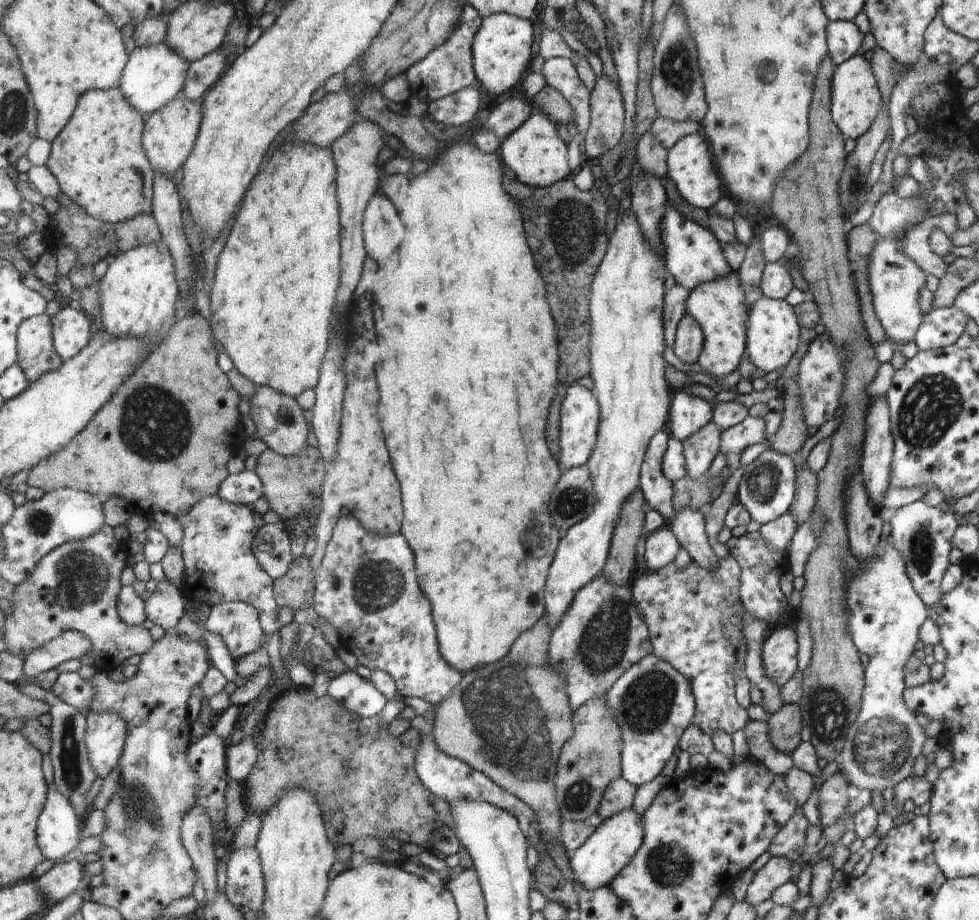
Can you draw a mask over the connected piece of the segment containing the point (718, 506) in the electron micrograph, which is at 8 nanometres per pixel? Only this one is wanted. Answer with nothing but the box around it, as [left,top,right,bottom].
[704,467,744,542]

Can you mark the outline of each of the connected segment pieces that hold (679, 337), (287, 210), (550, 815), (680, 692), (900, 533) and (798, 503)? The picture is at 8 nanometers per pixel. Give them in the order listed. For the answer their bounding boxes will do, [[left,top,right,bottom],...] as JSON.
[[673,312,706,364],[209,138,342,397],[434,614,574,842],[606,653,696,787],[890,501,958,608],[789,462,817,525]]

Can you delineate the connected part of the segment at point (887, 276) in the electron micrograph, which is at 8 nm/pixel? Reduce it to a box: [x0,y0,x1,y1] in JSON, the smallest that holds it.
[868,226,926,344]

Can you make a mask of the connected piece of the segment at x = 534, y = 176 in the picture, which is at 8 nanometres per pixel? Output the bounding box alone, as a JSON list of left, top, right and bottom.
[498,110,570,188]

